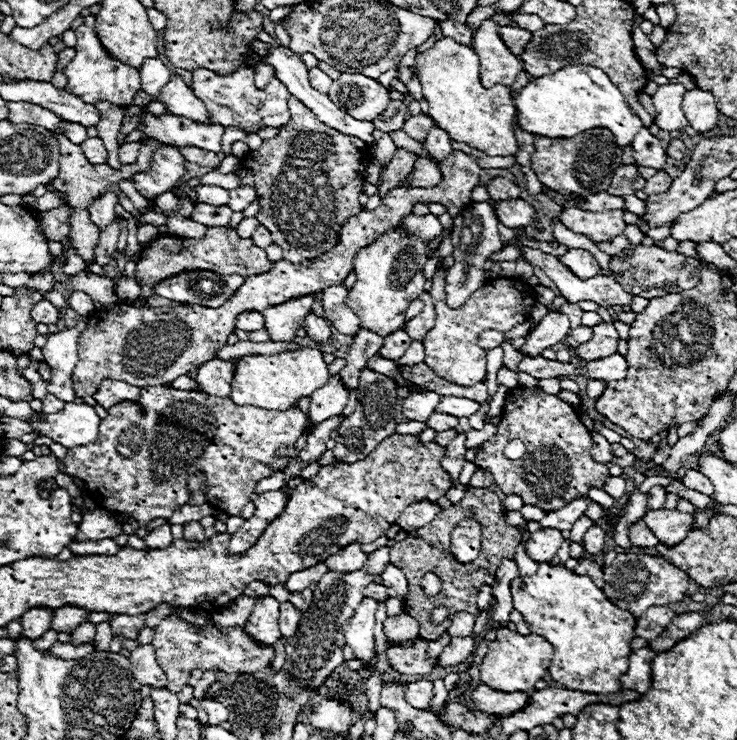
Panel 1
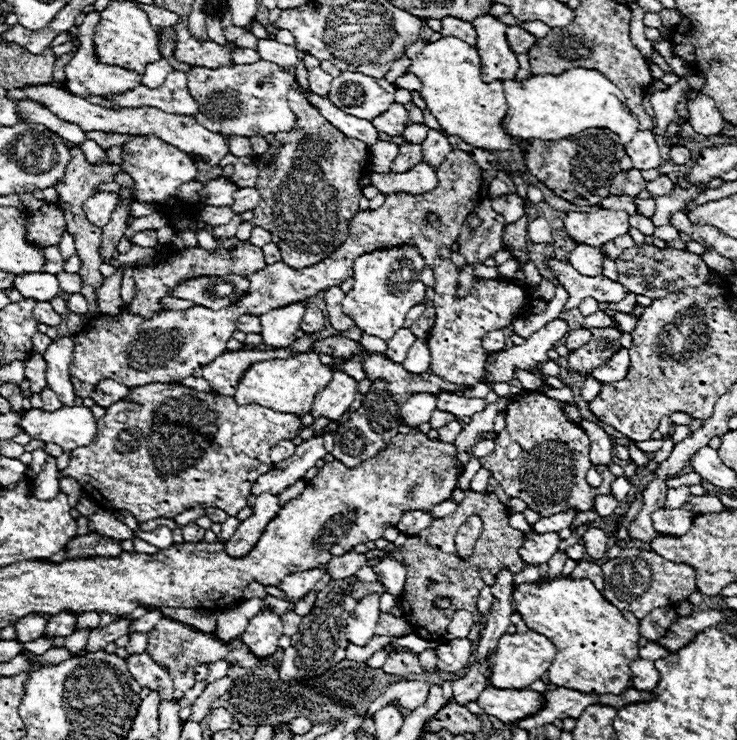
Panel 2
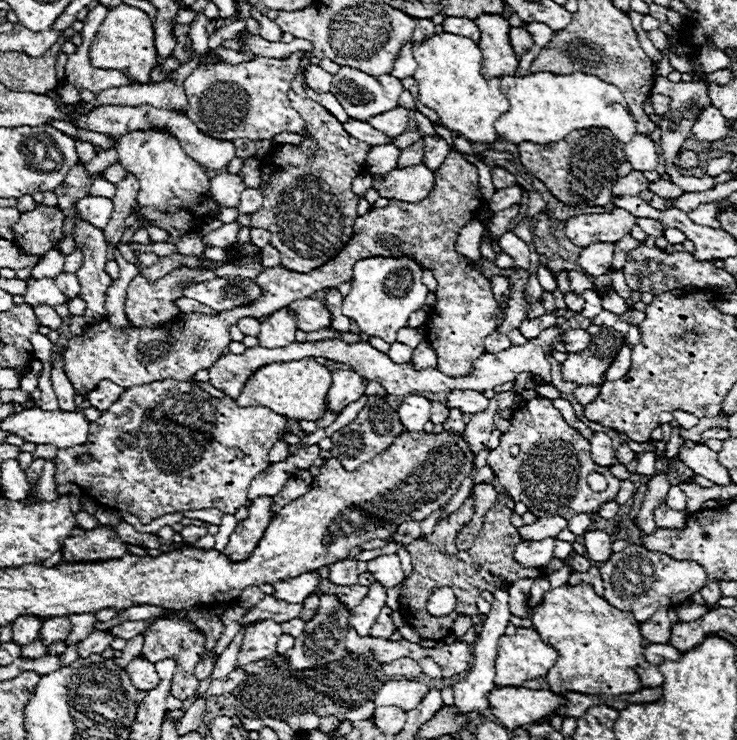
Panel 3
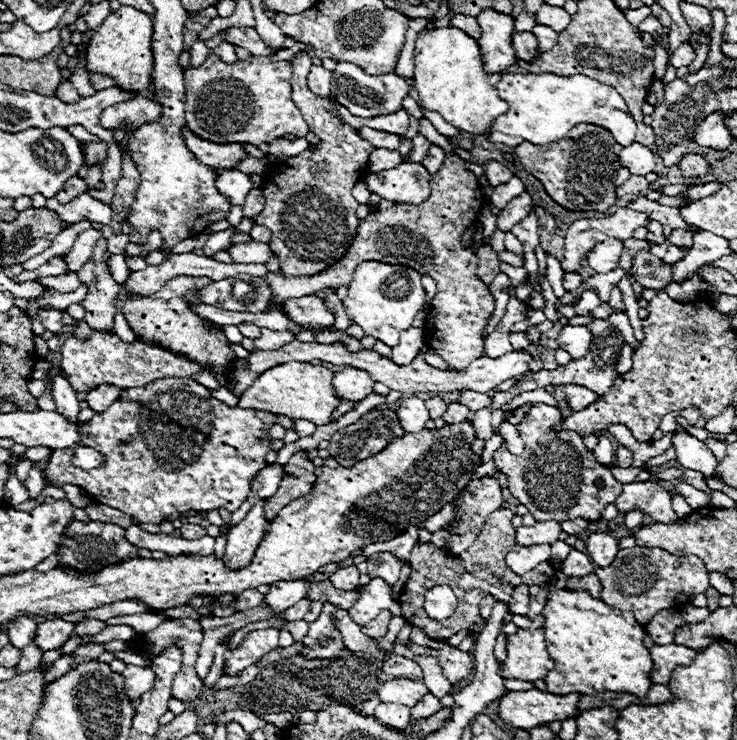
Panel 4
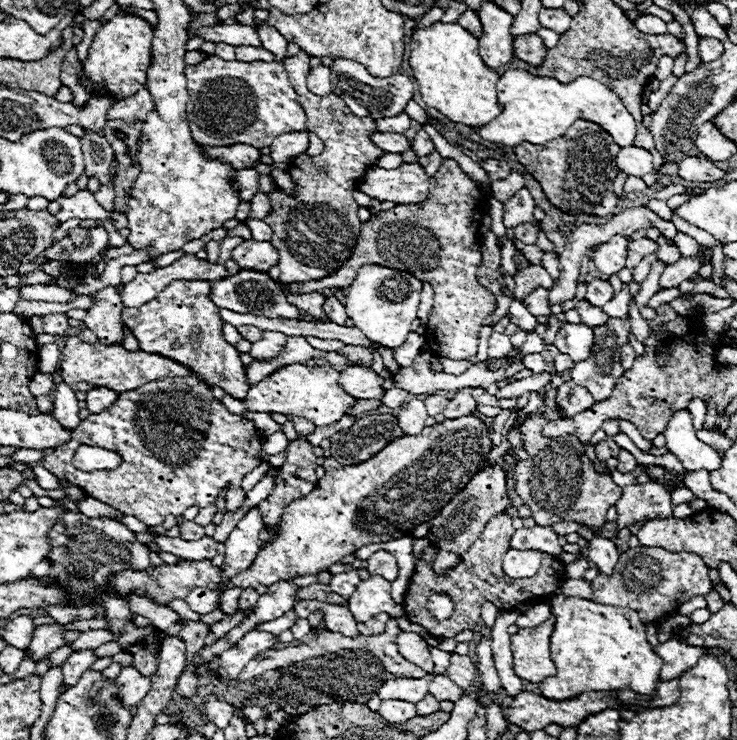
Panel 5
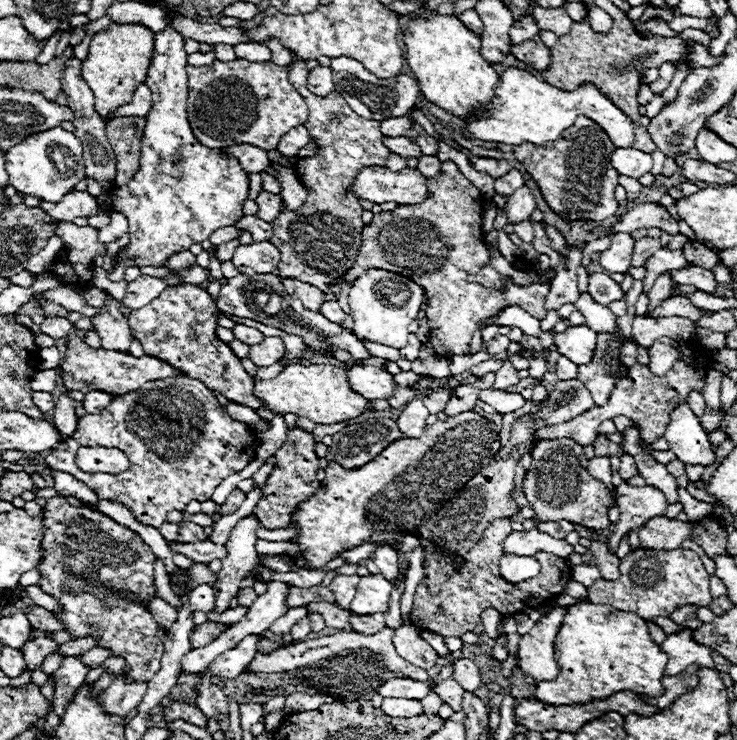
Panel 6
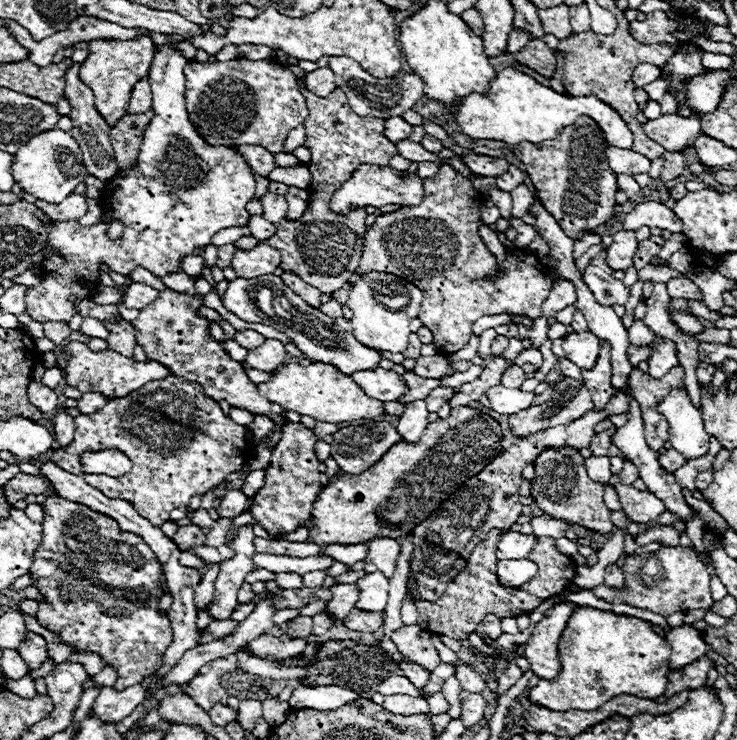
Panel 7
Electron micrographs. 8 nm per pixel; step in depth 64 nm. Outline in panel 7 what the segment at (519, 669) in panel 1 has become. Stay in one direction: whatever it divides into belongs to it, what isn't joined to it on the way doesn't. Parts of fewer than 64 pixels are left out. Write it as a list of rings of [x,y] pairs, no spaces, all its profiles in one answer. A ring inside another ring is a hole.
[[[562,602],[546,610],[544,618],[536,624],[532,638],[526,646],[526,658],[530,668],[540,678],[554,678],[560,674],[560,658],[558,658],[558,642],[560,636],[578,606],[570,602]]]

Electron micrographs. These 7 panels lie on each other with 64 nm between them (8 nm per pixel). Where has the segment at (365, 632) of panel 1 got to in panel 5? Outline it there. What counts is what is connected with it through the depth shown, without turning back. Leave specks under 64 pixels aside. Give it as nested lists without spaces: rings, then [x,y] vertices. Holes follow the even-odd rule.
[[[370,576],[356,586],[348,608],[358,622],[366,622],[366,618],[372,618],[378,612],[396,612],[396,616],[402,616],[404,608],[392,600],[390,592],[392,588],[388,580],[380,576]]]

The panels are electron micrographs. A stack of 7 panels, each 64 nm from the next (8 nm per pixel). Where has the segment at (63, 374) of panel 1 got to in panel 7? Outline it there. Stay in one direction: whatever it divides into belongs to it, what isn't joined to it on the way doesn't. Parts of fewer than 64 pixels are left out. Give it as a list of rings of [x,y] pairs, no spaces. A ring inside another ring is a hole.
[[[58,410],[52,422],[54,422],[54,440],[58,448],[70,446],[70,442],[74,440],[74,418],[68,416],[64,410]]]

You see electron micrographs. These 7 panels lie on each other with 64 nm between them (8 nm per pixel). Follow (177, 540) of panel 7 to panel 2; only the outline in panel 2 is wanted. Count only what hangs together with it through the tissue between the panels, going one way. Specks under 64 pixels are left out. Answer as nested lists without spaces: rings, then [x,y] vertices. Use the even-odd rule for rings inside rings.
[[[194,522],[182,528],[184,542],[200,542],[200,540],[204,538],[204,532],[206,532],[206,530],[204,530],[204,528],[200,528],[200,526],[196,526]]]

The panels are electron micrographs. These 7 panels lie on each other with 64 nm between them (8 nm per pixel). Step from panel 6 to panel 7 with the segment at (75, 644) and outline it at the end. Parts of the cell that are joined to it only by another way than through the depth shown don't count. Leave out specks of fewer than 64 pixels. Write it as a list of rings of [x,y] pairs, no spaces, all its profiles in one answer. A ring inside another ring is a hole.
[[[48,642],[48,658],[58,666],[60,662],[66,662],[68,656],[72,654],[70,646],[64,646],[60,642]]]

